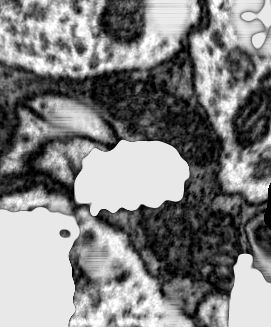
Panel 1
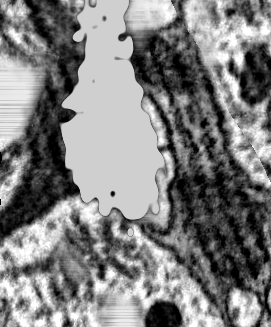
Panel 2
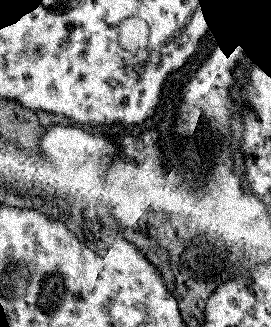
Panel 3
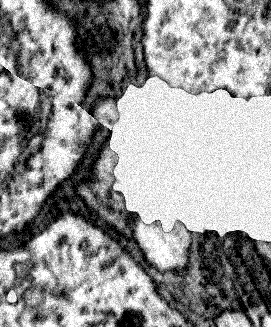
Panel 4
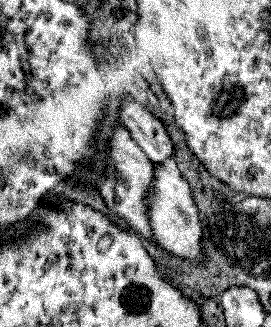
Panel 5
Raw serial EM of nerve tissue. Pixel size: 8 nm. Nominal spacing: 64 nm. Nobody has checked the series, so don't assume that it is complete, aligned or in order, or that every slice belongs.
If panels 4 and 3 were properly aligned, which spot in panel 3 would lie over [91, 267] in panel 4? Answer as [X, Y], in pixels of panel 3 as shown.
[100, 77]

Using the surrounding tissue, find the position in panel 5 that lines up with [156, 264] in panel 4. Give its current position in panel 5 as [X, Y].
[158, 236]

